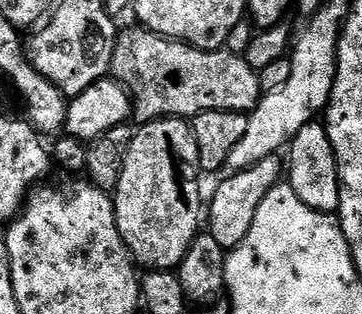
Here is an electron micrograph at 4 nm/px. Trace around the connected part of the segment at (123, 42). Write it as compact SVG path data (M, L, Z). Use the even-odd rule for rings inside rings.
M136 25L133 28L133 31L119 32L110 75L128 91L135 118L140 118L141 124L151 123L153 119L195 117L204 111L251 113L260 104L262 92L259 74L245 61L243 54L236 52L235 55L232 49L203 51L189 43L177 43L164 35L149 31L147 27Z

